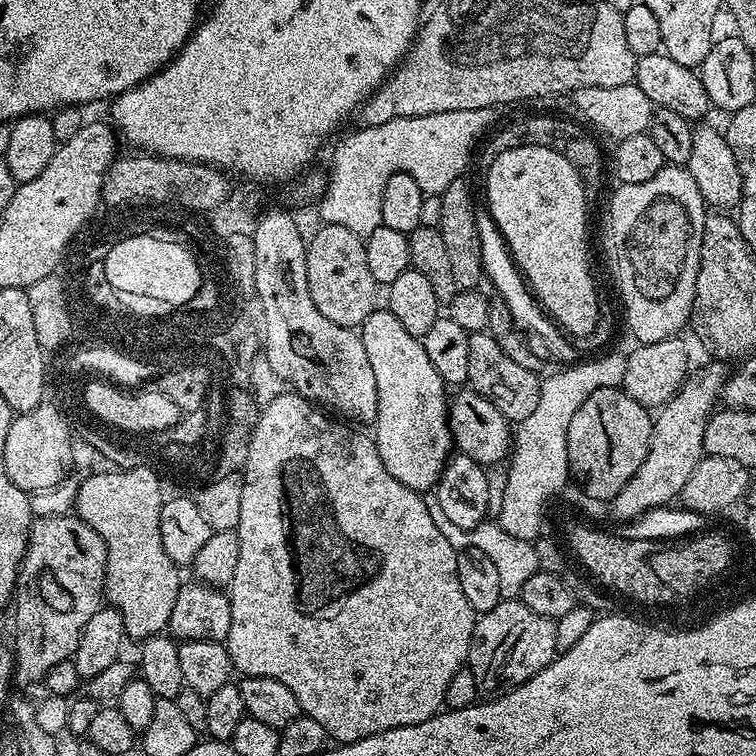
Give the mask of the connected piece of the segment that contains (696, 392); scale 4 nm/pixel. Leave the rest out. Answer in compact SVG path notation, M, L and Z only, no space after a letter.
M712 363L716 364L704 364L697 372L696 369L689 371L677 392L655 413L646 462L638 466L638 474L634 474L634 478L630 478L630 482L626 482L626 486L622 486L619 494L610 501L617 521L627 522L655 508L671 505L679 497L682 486L686 486L690 474L694 474L694 466L698 466L705 456L704 435L708 417L717 411L724 384L730 375L727 363Z

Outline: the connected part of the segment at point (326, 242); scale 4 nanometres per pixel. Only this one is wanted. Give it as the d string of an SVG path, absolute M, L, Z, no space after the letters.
M321 223L319 227L306 244L306 282L310 286L310 298L314 298L314 306L318 306L330 322L343 328L359 329L378 304L378 285L366 262L364 240L346 230L346 226Z

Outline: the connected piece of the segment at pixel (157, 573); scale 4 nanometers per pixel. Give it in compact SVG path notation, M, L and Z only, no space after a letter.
M137 466L123 470L96 472L88 476L80 484L76 492L75 515L92 527L102 542L105 543L105 578L104 593L107 603L122 614L124 635L129 641L139 642L150 636L159 636L168 627L170 610L174 610L174 598L178 598L182 577L181 569L166 554L162 547L162 532L158 530L158 518L162 514L162 506L166 492L160 489L160 480L152 468Z

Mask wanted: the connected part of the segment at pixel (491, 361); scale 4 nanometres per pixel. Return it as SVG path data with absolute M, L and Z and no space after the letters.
M489 332L471 333L469 365L468 384L471 391L494 402L494 406L498 406L500 413L509 422L518 422L528 417L536 408L541 377L536 372L526 370L526 366L518 366L518 362L514 362L514 358L509 358L506 350L502 350L502 346L494 342Z

